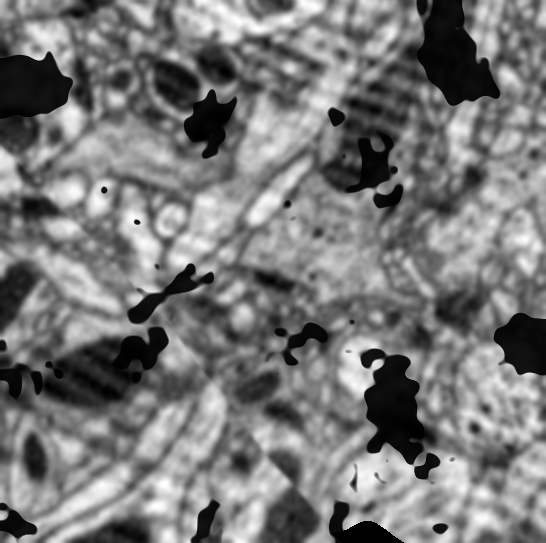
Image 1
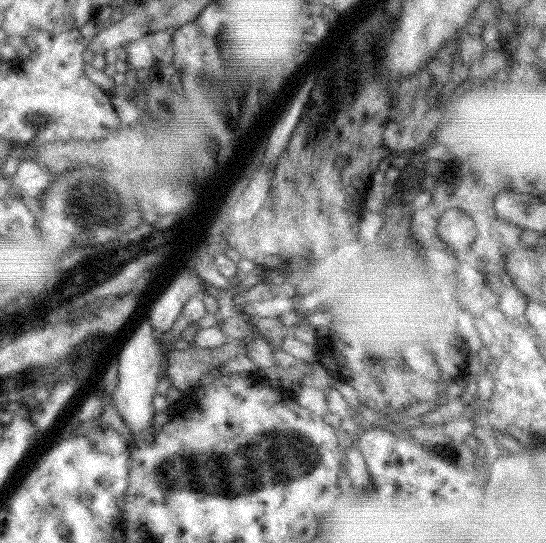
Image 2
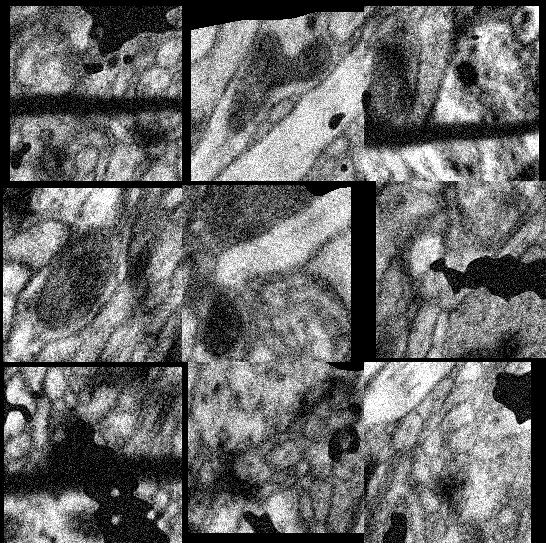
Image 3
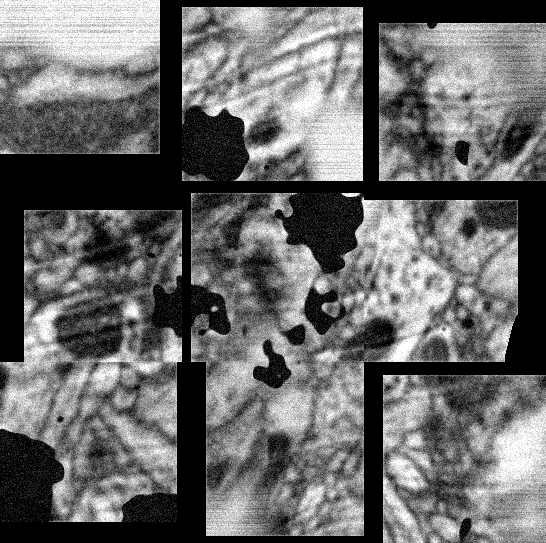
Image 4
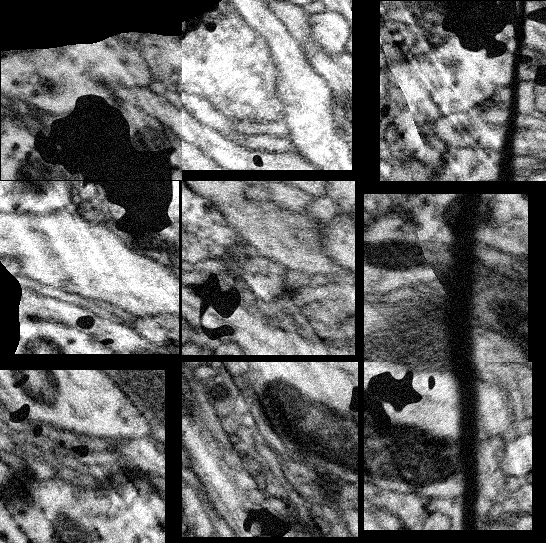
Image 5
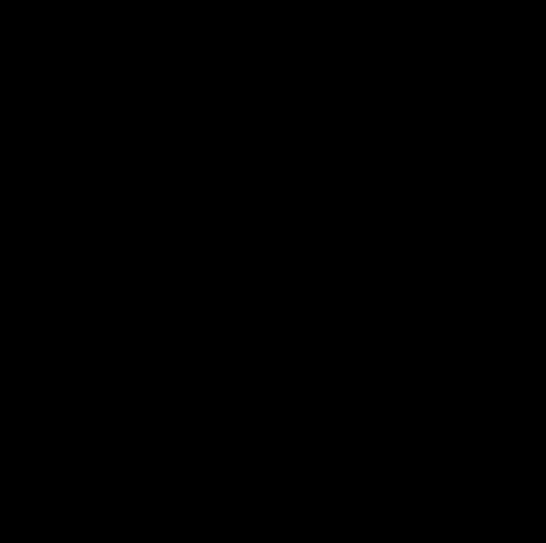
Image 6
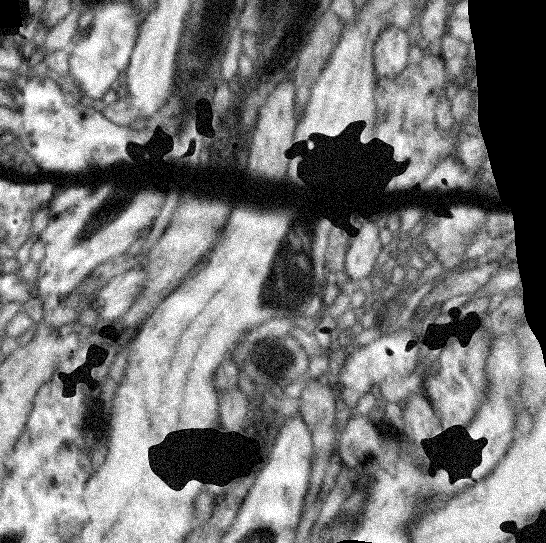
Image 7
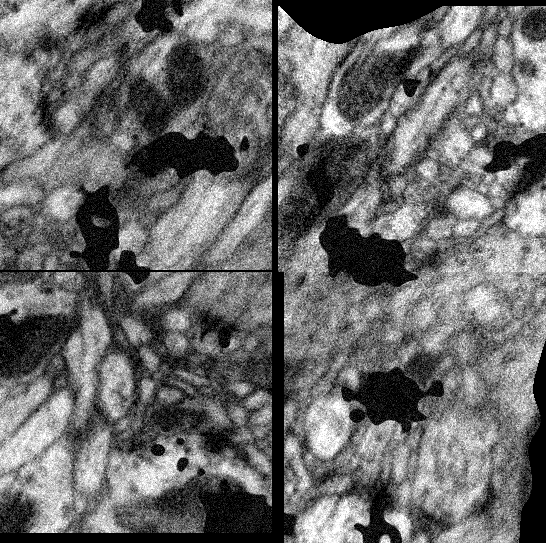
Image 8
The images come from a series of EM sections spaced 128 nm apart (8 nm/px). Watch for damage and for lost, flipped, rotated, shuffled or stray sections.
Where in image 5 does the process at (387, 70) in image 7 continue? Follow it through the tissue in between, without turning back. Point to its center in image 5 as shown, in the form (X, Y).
(527, 454)

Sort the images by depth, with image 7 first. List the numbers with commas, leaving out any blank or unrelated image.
7, 5, 4, 1, 8, 2, 3

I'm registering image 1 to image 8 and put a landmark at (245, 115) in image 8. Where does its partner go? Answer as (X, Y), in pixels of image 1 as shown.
(287, 92)

